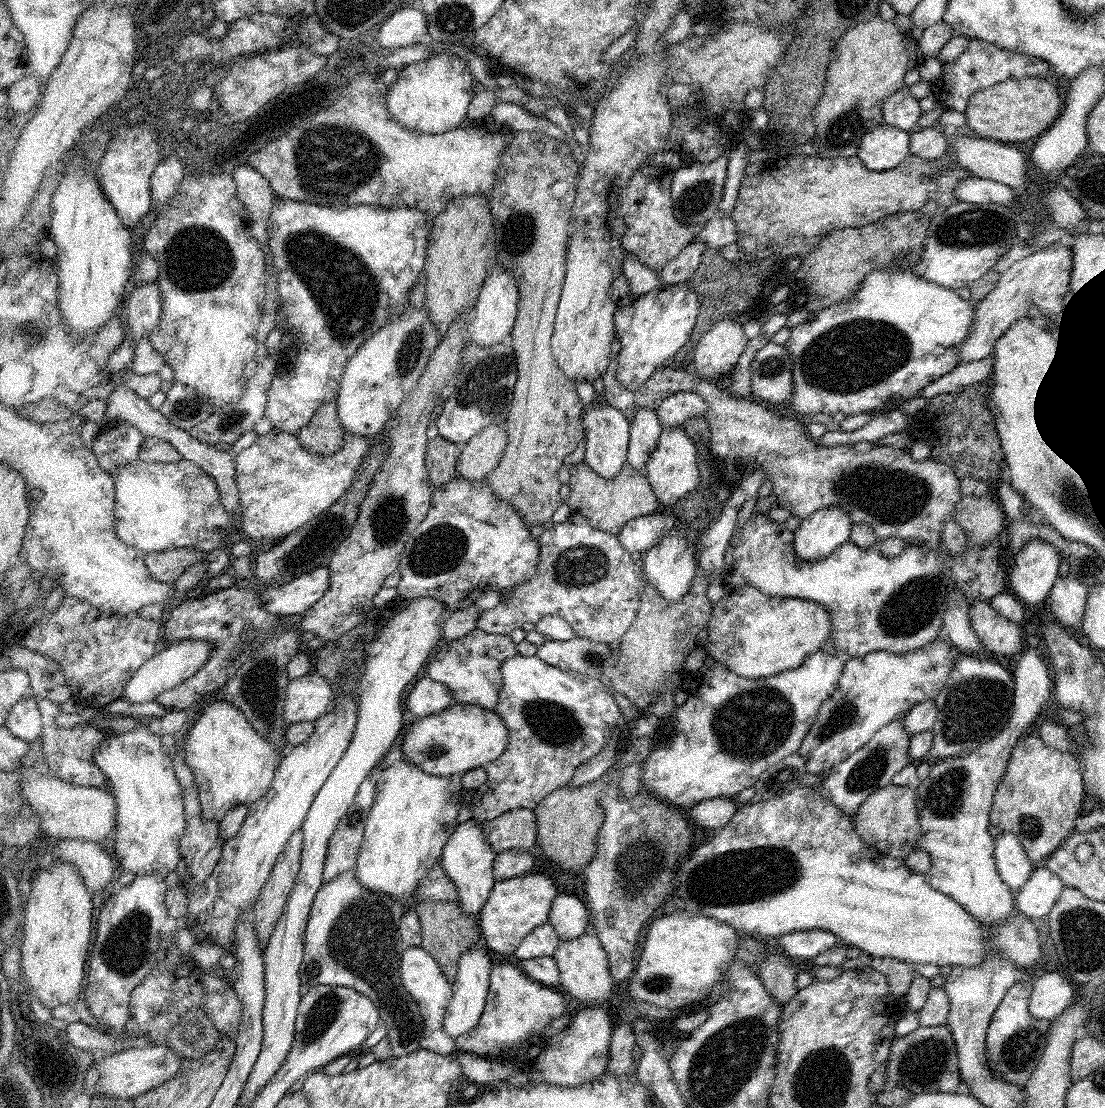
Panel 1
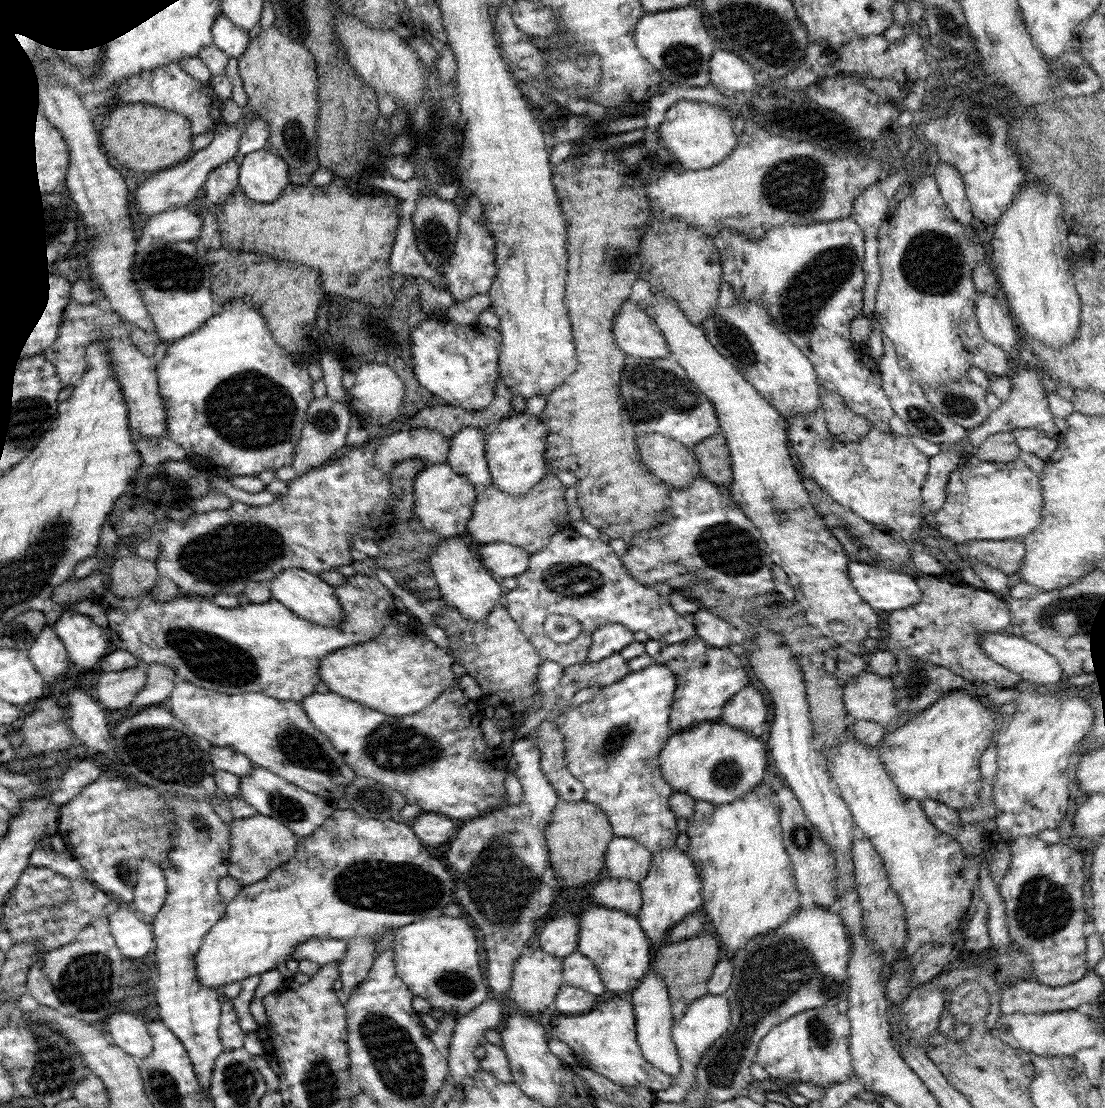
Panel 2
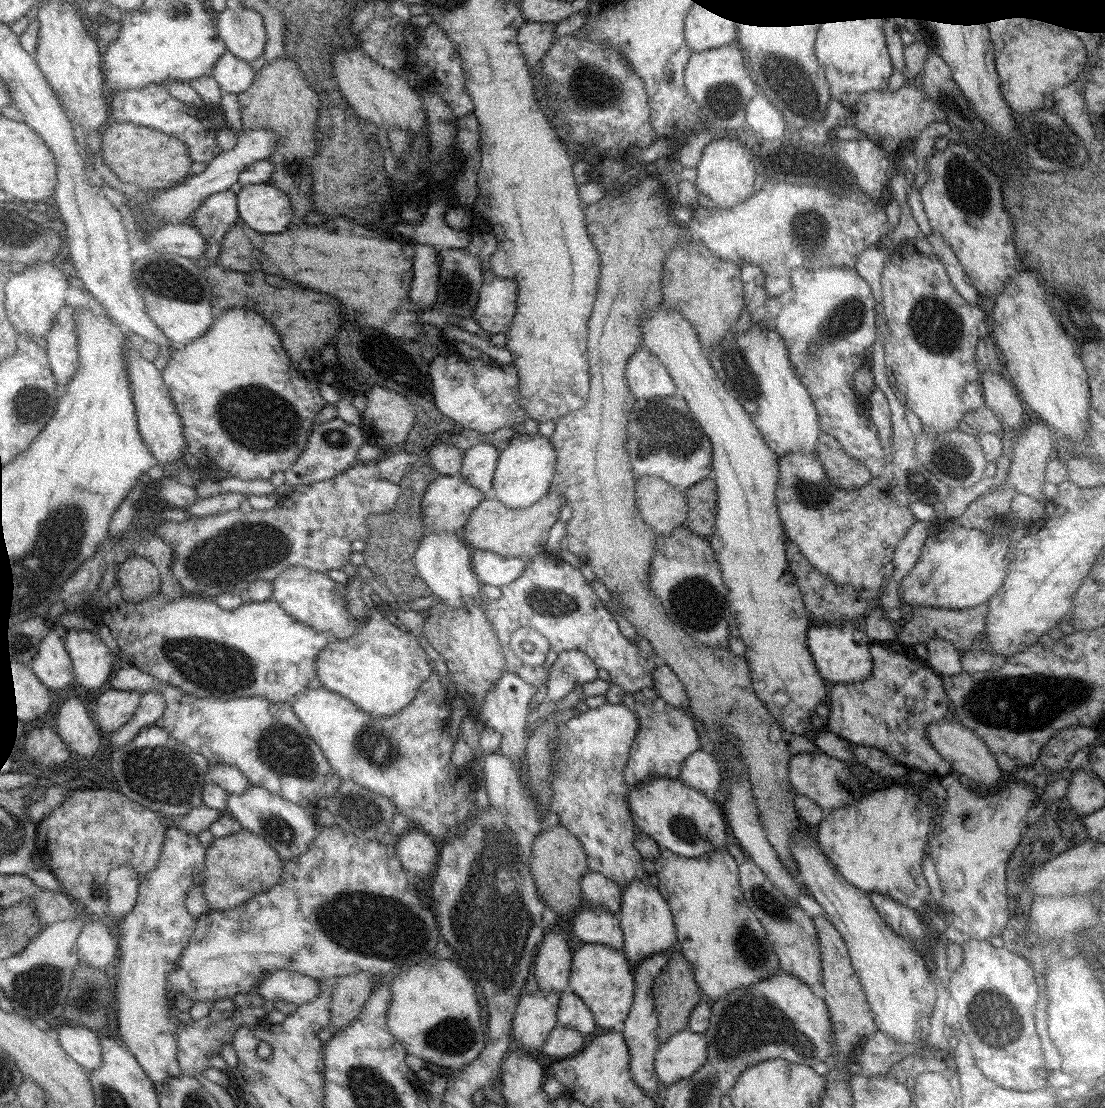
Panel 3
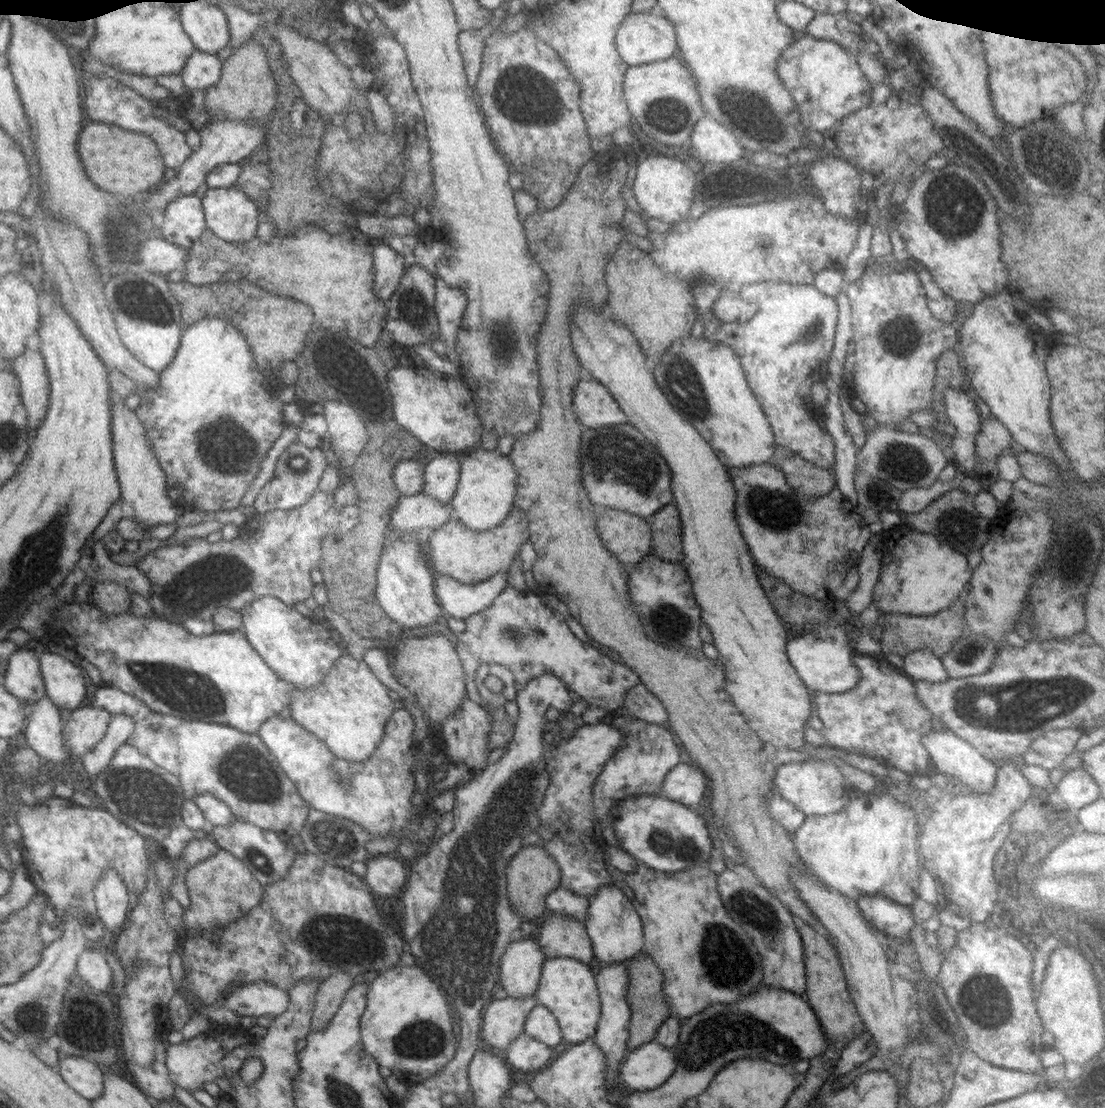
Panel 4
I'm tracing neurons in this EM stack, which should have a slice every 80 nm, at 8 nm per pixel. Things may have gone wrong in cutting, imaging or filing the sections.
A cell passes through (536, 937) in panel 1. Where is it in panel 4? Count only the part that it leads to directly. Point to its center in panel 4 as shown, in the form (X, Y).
(541, 1025)

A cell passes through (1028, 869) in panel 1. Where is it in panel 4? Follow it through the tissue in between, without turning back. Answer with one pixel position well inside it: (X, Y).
(112, 897)

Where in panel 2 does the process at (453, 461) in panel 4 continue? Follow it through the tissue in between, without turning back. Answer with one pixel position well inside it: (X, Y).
(467, 455)

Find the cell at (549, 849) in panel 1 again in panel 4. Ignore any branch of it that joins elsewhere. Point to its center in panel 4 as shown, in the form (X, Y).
(532, 874)

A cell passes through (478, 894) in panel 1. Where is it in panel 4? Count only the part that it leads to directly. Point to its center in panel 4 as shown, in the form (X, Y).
(616, 930)

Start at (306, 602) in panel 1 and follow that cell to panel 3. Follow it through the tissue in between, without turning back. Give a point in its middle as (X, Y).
(841, 652)

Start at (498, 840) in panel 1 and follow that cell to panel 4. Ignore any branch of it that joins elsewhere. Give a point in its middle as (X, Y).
(561, 902)

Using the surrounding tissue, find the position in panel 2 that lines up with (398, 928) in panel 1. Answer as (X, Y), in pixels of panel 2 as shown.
(735, 968)

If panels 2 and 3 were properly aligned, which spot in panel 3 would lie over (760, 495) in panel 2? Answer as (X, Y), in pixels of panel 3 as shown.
(736, 546)

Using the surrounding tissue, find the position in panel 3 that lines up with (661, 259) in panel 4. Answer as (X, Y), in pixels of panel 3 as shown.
(718, 238)

